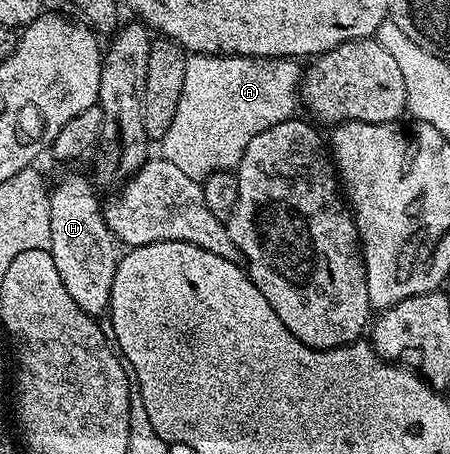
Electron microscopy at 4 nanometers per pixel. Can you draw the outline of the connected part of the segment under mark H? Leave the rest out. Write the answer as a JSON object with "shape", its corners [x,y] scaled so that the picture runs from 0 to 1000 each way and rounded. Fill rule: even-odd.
{"shape":[[[151,388],[113,421],[111,553],[120,586],[129,586],[129,604],[138,604],[138,630],[147,630],[156,656],[164,656],[164,665],[173,665],[173,674],[191,692],[222,700],[229,698],[229,687],[233,694],[242,685],[249,665],[253,604],[271,562],[271,540],[236,489],[227,441],[213,434],[216,416],[207,399],[198,390],[196,396],[187,388]]]}

